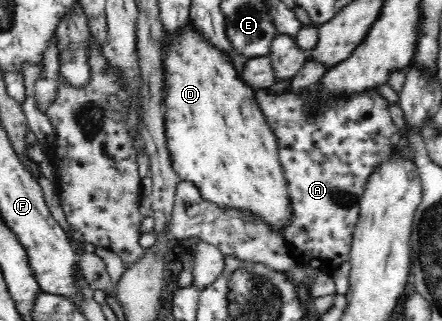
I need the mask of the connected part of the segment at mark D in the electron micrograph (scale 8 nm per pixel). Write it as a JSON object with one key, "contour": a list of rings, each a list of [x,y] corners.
{"contour":[[[187,20],[187,24],[175,32],[163,29],[158,46],[161,50],[166,143],[180,180],[192,180],[203,198],[215,202],[217,206],[251,211],[281,232],[282,226],[290,220],[290,201],[278,159],[276,133],[268,125],[256,99],[255,88],[242,79],[231,52],[213,44],[193,20]]]}

